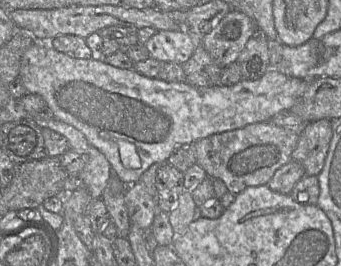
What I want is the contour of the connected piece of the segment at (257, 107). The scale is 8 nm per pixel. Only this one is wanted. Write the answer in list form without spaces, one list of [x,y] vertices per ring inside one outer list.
[[[34,41],[23,53],[19,77],[28,93],[43,98],[52,117],[79,130],[90,145],[104,154],[111,165],[112,174],[126,185],[140,181],[142,174],[152,164],[167,163],[177,146],[194,144],[213,134],[266,122],[278,113],[290,110],[309,82],[269,69],[258,80],[241,80],[232,86],[195,87],[187,82],[148,78],[134,69],[114,67],[104,60],[71,57],[52,48],[49,42],[40,41]]]

